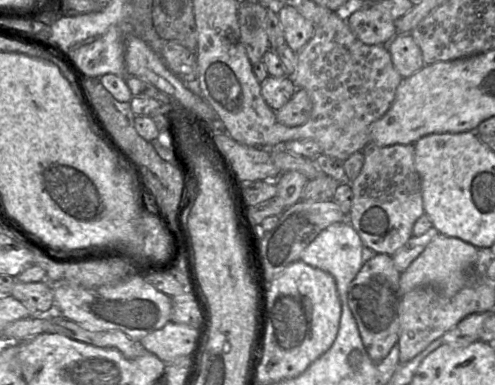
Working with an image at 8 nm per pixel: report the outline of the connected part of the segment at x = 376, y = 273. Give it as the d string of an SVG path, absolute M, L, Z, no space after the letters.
M377 253L363 264L349 287L349 308L357 323L364 348L375 363L386 358L399 340L398 305L403 296L399 288L400 275L390 255Z

